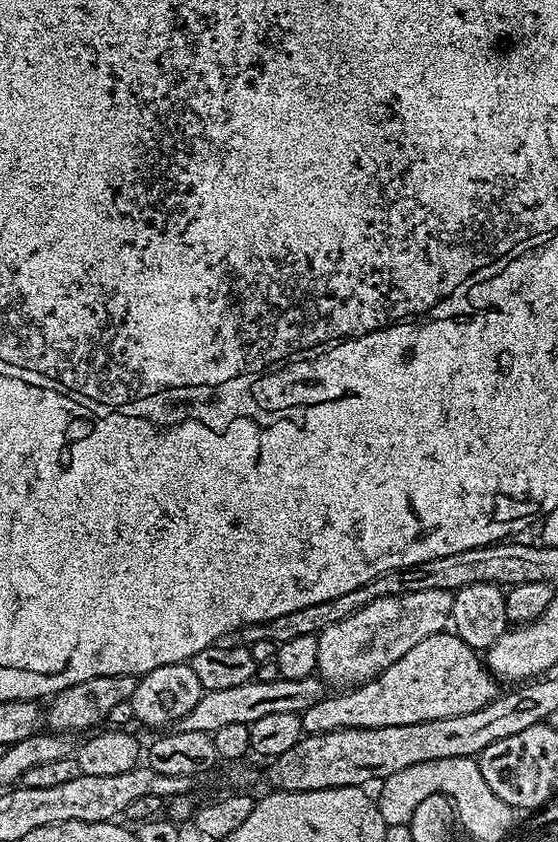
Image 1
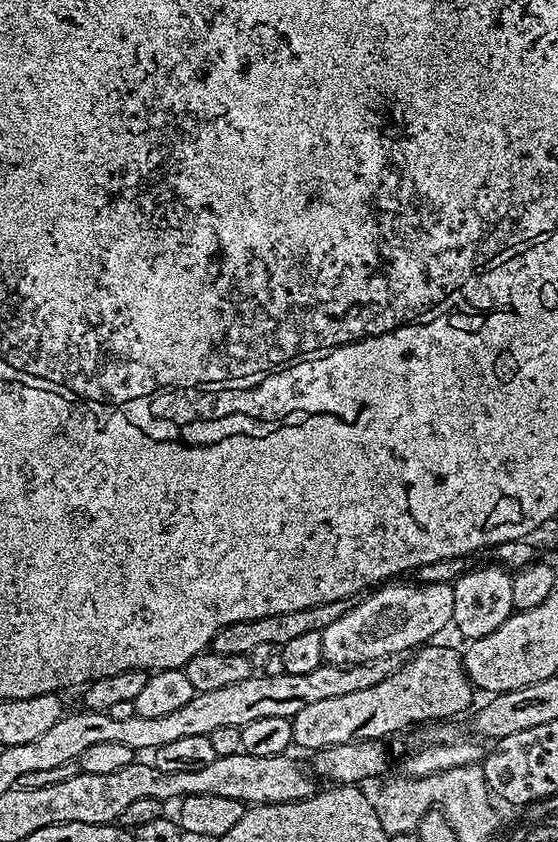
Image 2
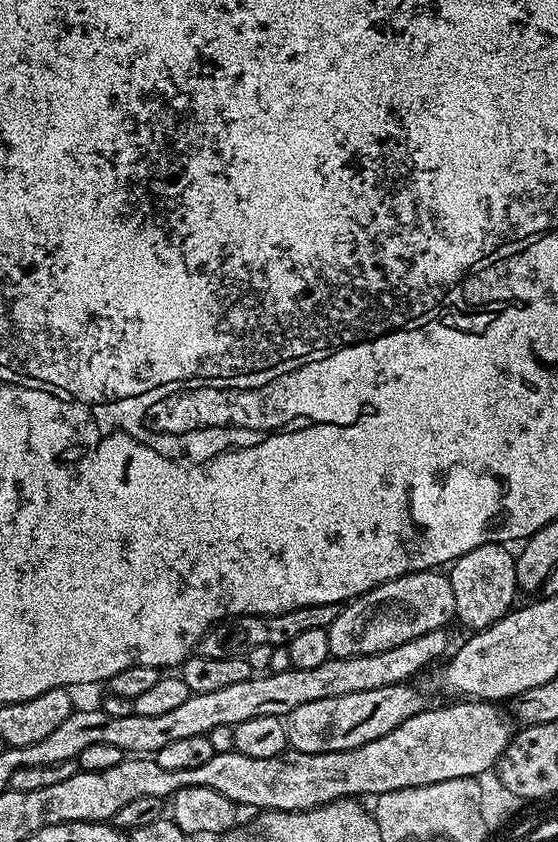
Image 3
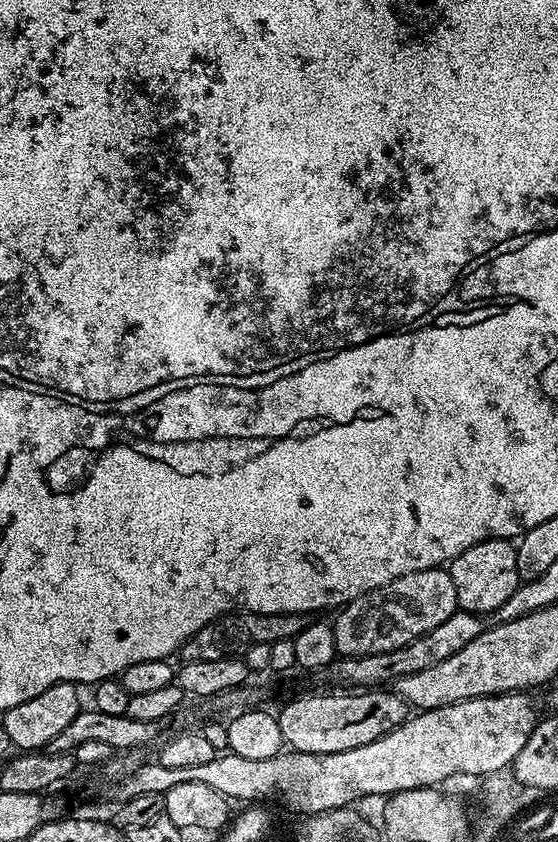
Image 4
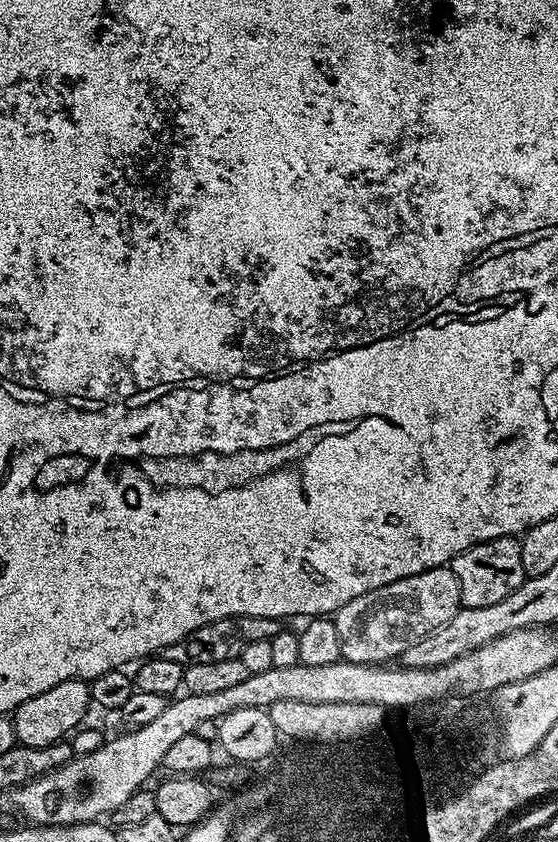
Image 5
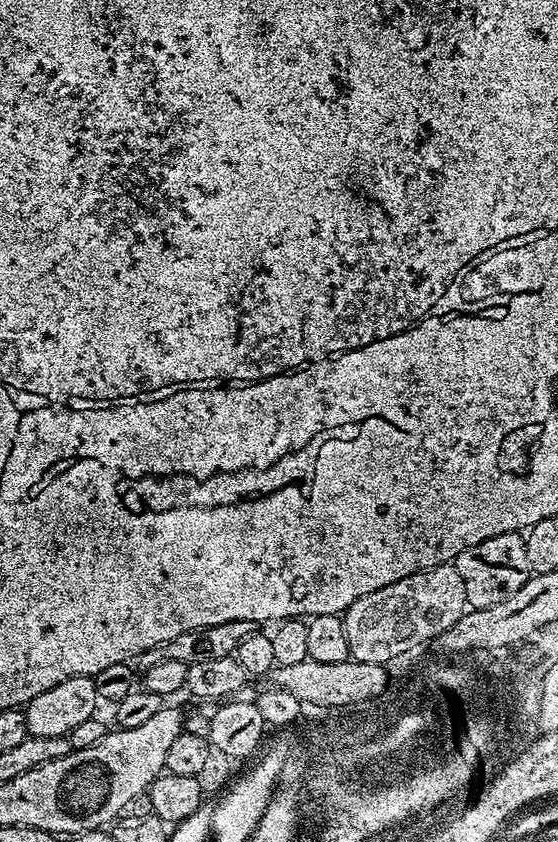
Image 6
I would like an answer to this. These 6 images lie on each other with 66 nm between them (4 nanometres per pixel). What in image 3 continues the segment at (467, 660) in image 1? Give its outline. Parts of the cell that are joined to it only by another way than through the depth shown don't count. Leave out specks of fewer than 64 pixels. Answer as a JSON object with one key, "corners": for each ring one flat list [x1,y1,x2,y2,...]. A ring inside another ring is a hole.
{"corners":[[411,683,382,686,379,690,362,690,362,694,342,694,342,698,321,698,319,702,306,702,286,718,288,743,291,751,318,754,319,752,345,752,360,748,382,734,390,734,406,718,423,712,424,696]]}

